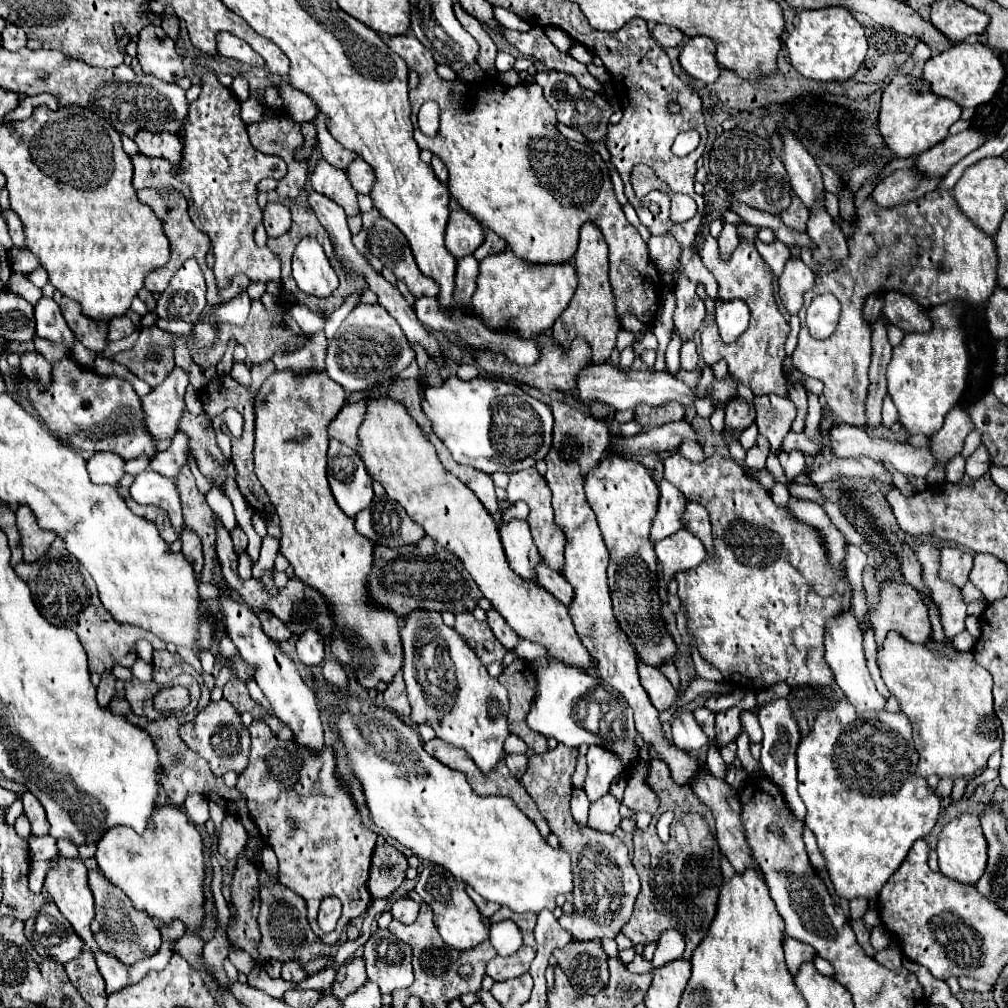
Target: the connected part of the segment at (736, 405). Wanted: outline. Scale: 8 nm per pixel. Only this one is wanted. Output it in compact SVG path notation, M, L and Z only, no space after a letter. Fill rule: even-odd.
M733 399L725 407L725 431L723 437L739 439L741 433L755 423L755 409L743 399Z

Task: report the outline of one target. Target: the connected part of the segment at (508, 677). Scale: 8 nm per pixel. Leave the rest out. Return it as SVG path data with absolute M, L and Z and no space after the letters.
M515 659L509 667L503 669L503 673L497 677L503 687L509 691L509 731L517 737L521 737L529 749L535 753L547 751L547 737L541 737L539 733L533 733L525 725L525 713L529 713L529 705L533 703L537 681L533 681L533 667L523 661Z

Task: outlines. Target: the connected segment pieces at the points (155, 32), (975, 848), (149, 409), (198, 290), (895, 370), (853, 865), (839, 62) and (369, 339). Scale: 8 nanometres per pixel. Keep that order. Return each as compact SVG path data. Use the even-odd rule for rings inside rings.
M147 25L137 39L137 59L143 73L151 73L163 81L179 81L185 77L185 69L173 41L159 25Z
M965 813L947 823L939 835L935 851L939 855L939 871L945 877L961 885L975 885L981 879L981 873L985 873L985 861L987 861L987 841L983 837L979 817Z
M175 367L163 385L155 387L147 397L141 397L145 425L155 439L171 439L177 433L179 419L185 413L185 391L189 373Z
M189 259L161 293L161 299L155 305L155 315L159 319L181 319L193 323L205 307L205 279L197 261Z
M955 303L931 307L929 315L933 319L933 331L931 333L907 333L901 347L893 347L893 359L887 367L887 391L899 411L901 425L911 435L937 433L937 429L941 429L941 425L945 421L945 415L957 405L957 401L966 387L969 357L966 345L963 343L959 313L961 313L961 307Z
M847 701L831 703L815 719L815 729L801 739L797 749L799 797L807 807L805 825L815 833L827 873L841 899L877 899L889 877L901 867L911 845L923 839L937 823L941 801L925 779L915 775L917 751L911 741L911 725L903 713L873 713L873 719L857 717Z
M827 7L815 11L801 11L797 27L785 39L791 65L813 81L847 81L851 79L867 53L867 39L863 27L843 7Z
M357 305L343 321L343 329L331 339L327 347L325 373L347 393L355 393L393 379L413 359L415 351L409 347L407 337L403 335L397 321L381 305Z

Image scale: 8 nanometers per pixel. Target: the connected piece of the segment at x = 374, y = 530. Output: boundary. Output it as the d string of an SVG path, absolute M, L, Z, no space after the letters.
M375 495L371 505L357 513L355 529L377 545L401 547L419 541L425 531L411 521L401 505L387 495Z

